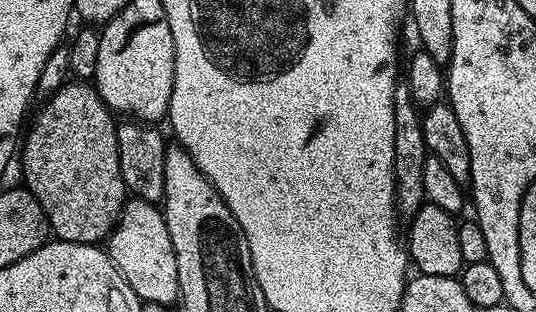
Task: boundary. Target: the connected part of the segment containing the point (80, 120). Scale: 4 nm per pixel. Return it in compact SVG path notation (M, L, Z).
M86 80L67 81L43 102L20 142L25 189L36 196L57 241L101 243L128 201L120 176L115 115Z

